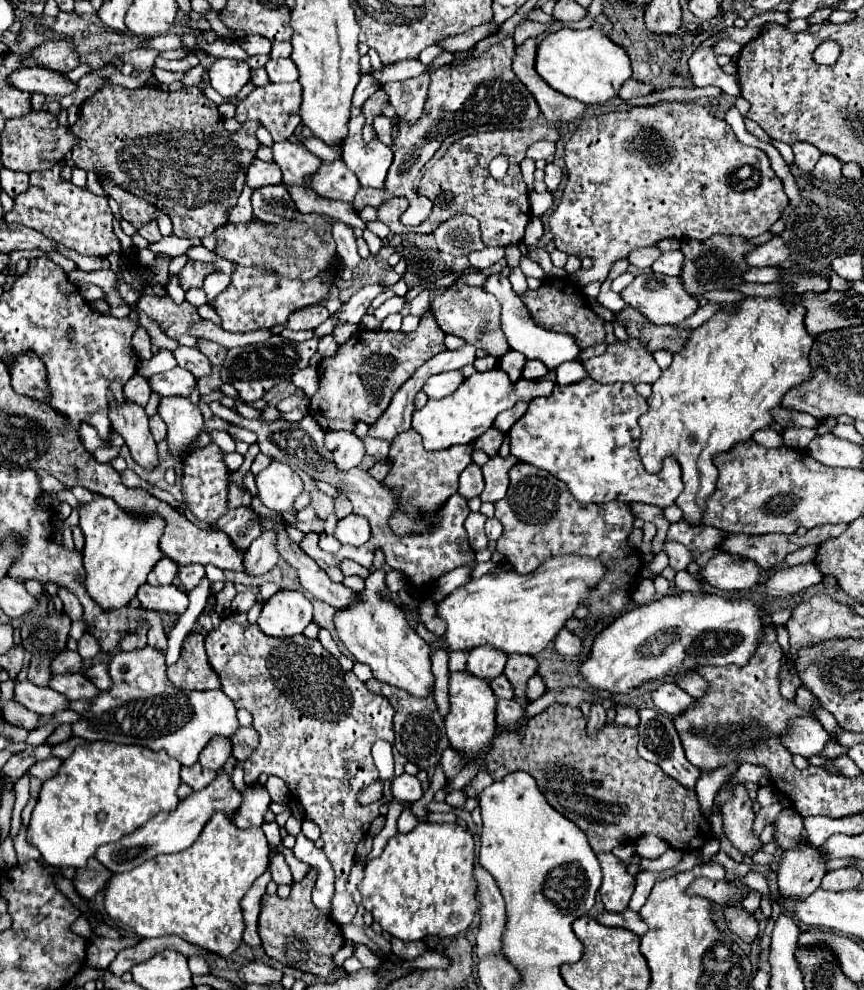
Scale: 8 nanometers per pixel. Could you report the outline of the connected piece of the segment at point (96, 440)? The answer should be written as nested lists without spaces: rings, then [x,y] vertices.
[[[84,425],[84,427],[80,429],[80,435],[82,435],[84,447],[86,447],[90,453],[92,453],[96,447],[110,447],[110,443],[100,443],[100,437],[96,435],[96,429],[94,429],[94,427]]]

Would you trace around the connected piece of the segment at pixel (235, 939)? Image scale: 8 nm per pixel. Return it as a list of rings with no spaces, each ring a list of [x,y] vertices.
[[[216,811],[192,847],[174,855],[156,855],[132,871],[112,875],[104,889],[104,909],[112,921],[130,927],[142,939],[178,935],[192,945],[216,953],[218,957],[228,957],[242,943],[244,919],[240,901],[252,883],[268,869],[268,855],[270,845],[260,827],[238,829],[222,811]]]

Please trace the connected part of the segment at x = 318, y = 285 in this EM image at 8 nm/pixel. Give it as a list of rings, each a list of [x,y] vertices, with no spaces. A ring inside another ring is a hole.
[[[236,265],[230,287],[222,291],[212,305],[218,309],[218,315],[222,319],[222,329],[230,333],[270,329],[274,325],[286,323],[288,315],[292,311],[298,311],[300,307],[308,307],[312,303],[324,303],[328,299],[328,289],[332,287],[332,283],[328,283],[328,277],[330,273],[324,273],[318,275],[318,279],[300,281],[300,279],[286,279],[260,269]]]

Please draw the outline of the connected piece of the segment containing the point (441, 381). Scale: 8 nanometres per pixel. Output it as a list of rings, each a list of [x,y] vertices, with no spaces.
[[[448,371],[448,373],[440,373],[434,375],[432,379],[428,379],[428,383],[424,385],[424,393],[430,399],[440,399],[446,395],[452,395],[464,381],[466,377],[460,371]]]

